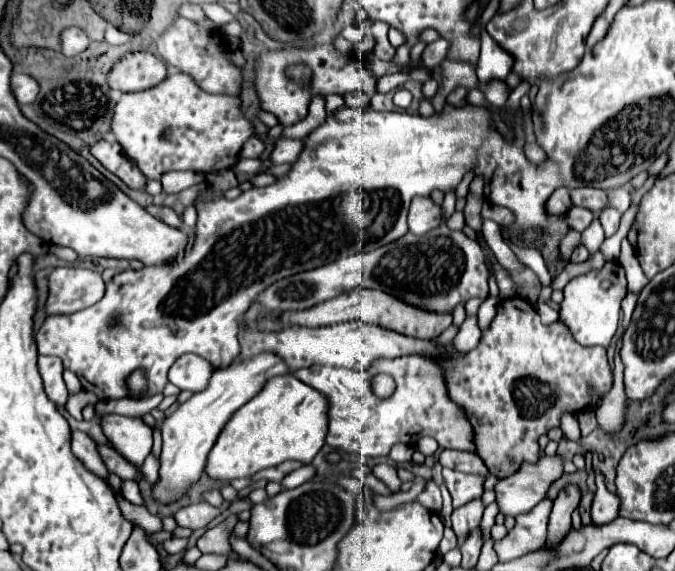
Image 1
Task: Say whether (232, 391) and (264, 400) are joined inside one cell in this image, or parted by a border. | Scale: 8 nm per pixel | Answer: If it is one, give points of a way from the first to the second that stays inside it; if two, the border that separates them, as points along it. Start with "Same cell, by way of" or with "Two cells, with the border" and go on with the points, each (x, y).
Two cells, with the border (215, 443), (219, 433), (221, 433), (223, 427), (225, 427), (235, 411), (238, 411), (247, 401), (253, 399), (270, 378), (286, 375), (290, 372)

